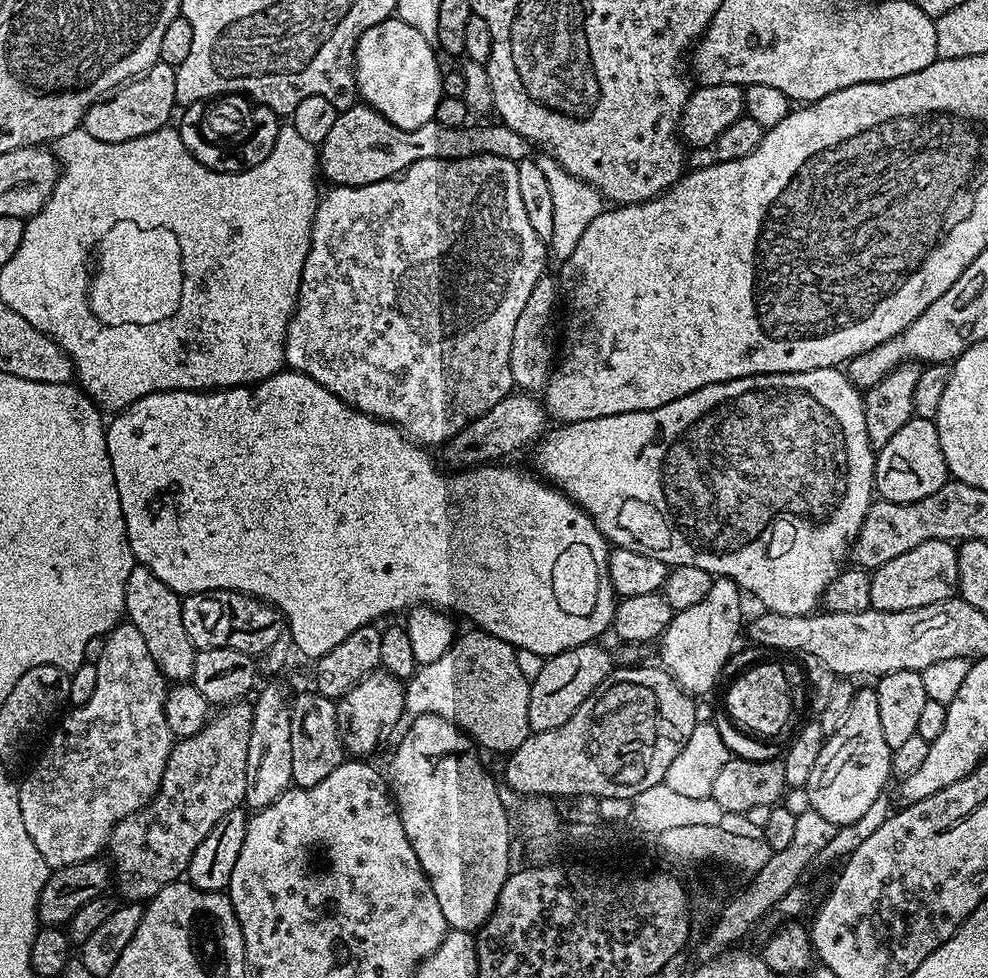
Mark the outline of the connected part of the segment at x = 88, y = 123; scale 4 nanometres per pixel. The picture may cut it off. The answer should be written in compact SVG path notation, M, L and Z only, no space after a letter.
M158 62L135 80L120 85L107 98L95 100L86 110L82 127L98 142L130 142L130 138L142 138L142 134L154 134L154 130L165 127L177 108L176 69Z

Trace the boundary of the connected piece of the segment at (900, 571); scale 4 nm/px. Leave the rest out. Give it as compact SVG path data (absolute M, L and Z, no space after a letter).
M947 540L922 542L898 558L890 558L882 567L871 573L870 602L879 612L918 610L918 606L930 606L934 602L946 602L958 592L957 545Z

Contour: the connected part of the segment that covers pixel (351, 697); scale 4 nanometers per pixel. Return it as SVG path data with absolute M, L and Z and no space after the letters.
M377 670L371 672L358 686L354 686L345 696L339 697L336 717L340 727L340 739L353 757L368 758L372 751L395 730L400 719L405 719L405 685L389 672Z

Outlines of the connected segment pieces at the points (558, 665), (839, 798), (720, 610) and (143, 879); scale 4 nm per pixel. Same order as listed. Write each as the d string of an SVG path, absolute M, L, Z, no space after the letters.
M593 642L574 646L557 656L547 657L538 678L530 683L530 714L528 727L532 732L554 730L562 726L598 690L598 686L612 673L614 656L603 648L603 643Z
M857 687L850 714L846 714L846 722L842 722L842 730L825 739L822 754L818 754L814 770L810 770L806 785L807 807L837 826L858 823L875 806L876 799L890 781L892 749L886 746L886 738L882 734L875 687Z
M727 578L713 579L706 598L702 598L702 602L695 606L686 606L686 610L676 612L659 641L659 663L664 671L675 678L678 686L693 697L700 698L703 692L715 686L716 679L721 678L724 667L733 656L737 647L736 639L742 636L742 621L745 619L740 596L742 589L734 581Z
M237 702L229 704L217 714L209 715L205 725L192 737L177 739L166 762L160 789L152 796L146 807L122 818L114 826L106 845L107 855L112 855L110 868L114 873L114 888L128 902L147 902L168 884L177 883L187 873L194 850L202 846L202 838L230 814L230 810L244 804L246 794L246 750L250 750L252 729L252 704Z

